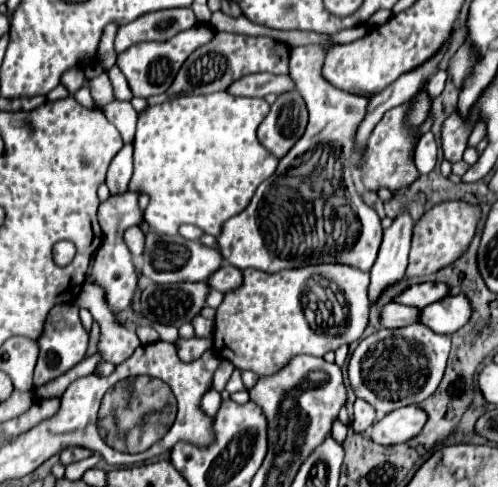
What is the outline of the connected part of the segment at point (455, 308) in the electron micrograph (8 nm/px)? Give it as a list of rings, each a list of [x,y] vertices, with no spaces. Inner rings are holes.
[[[458,294],[432,302],[430,306],[424,306],[418,312],[418,322],[436,334],[452,334],[460,330],[464,322],[468,322],[468,314],[472,314],[468,298]]]

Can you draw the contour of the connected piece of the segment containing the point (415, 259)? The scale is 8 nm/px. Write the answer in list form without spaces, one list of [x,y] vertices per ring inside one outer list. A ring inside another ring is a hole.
[[[444,202],[434,206],[430,212],[426,212],[416,224],[412,234],[412,250],[410,250],[410,264],[406,274],[408,276],[424,276],[440,270],[440,266],[448,266],[448,262],[454,262],[470,244],[476,222],[480,218],[480,208],[470,206],[466,202]]]

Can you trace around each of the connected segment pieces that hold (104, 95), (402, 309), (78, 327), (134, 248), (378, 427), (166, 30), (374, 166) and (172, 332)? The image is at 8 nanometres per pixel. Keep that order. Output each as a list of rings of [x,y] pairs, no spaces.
[[[102,72],[98,78],[90,80],[90,93],[97,107],[103,107],[108,100],[114,98],[112,96],[112,84],[110,84],[106,72]]]
[[[390,302],[380,312],[380,324],[384,328],[400,328],[412,322],[416,322],[416,310],[412,310],[410,306],[400,306],[396,302]]]
[[[60,304],[54,306],[48,312],[46,324],[44,324],[44,332],[38,338],[38,346],[40,346],[40,356],[38,356],[38,364],[34,370],[34,384],[44,384],[60,374],[64,374],[64,370],[70,370],[76,362],[80,362],[88,350],[88,338],[90,334],[86,332],[86,328],[80,322],[78,316],[78,306],[72,304]]]
[[[140,226],[128,228],[124,234],[124,240],[126,240],[126,246],[130,248],[130,252],[134,256],[140,256],[144,252],[144,232],[140,230]]]
[[[402,406],[398,410],[388,412],[382,420],[374,422],[370,438],[382,446],[408,442],[408,438],[418,434],[424,422],[426,422],[424,410],[420,410],[418,406]]]
[[[176,8],[162,12],[148,12],[134,22],[122,26],[116,36],[116,52],[124,52],[138,42],[166,42],[182,30],[188,30],[196,24],[192,8]]]
[[[404,104],[388,110],[368,140],[368,148],[364,152],[364,166],[360,168],[362,182],[368,190],[388,188],[394,192],[400,188],[408,188],[418,178],[418,170],[410,160],[414,142],[412,138],[408,138],[408,134],[404,134],[404,126],[400,126],[402,116],[404,116]]]
[[[152,322],[151,326],[159,333],[160,339],[166,342],[175,343],[179,337],[178,329],[175,326],[158,324]]]

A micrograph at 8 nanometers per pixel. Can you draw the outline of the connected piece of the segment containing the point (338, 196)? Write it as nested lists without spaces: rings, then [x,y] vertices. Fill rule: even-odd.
[[[318,44],[298,46],[290,52],[290,78],[306,100],[310,120],[304,136],[288,150],[284,158],[280,158],[276,172],[256,188],[250,204],[240,214],[222,224],[222,230],[216,238],[218,250],[222,258],[238,270],[256,268],[266,272],[280,272],[284,268],[334,260],[352,262],[352,266],[360,266],[360,270],[370,270],[376,260],[382,242],[380,218],[362,202],[352,180],[352,134],[356,134],[356,126],[360,124],[360,118],[364,118],[368,98],[344,92],[326,82],[322,76],[324,58],[326,52]]]

